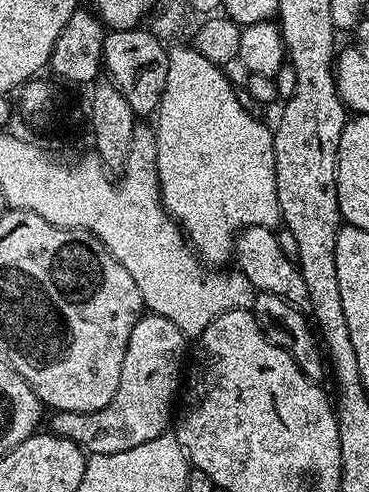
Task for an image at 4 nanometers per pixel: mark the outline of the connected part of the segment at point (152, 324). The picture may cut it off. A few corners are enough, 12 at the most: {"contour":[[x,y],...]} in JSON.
{"contour":[[145,313],[113,400],[55,411],[50,432],[123,453],[170,426],[187,359],[173,321]]}

